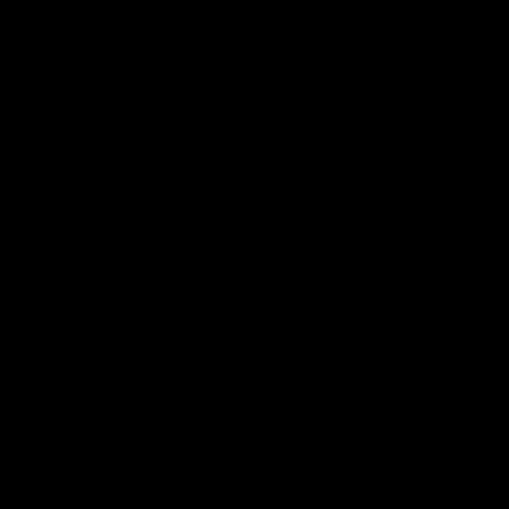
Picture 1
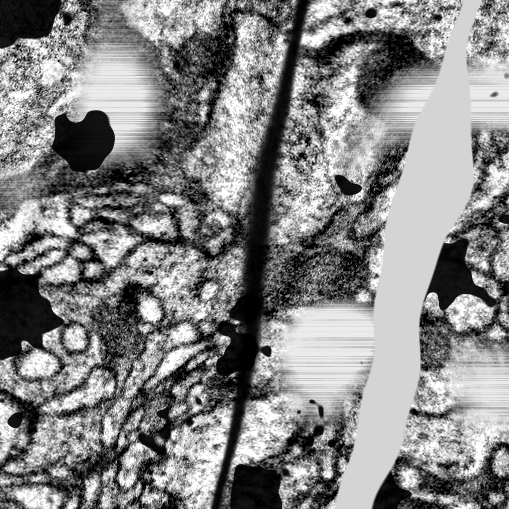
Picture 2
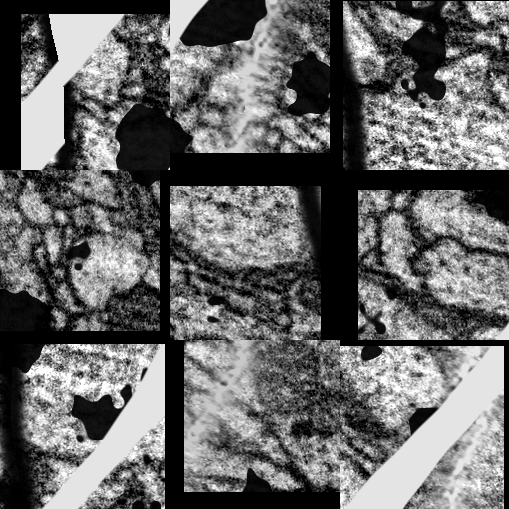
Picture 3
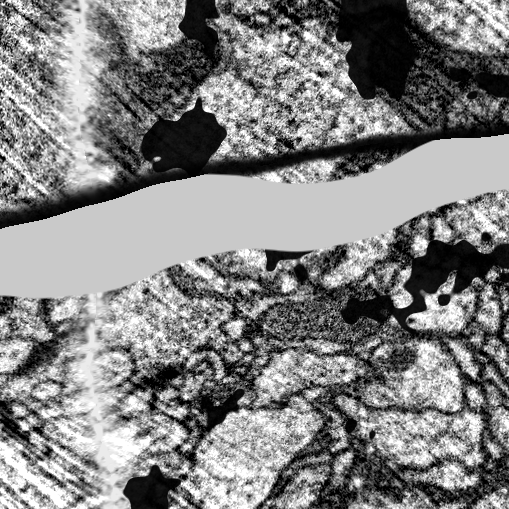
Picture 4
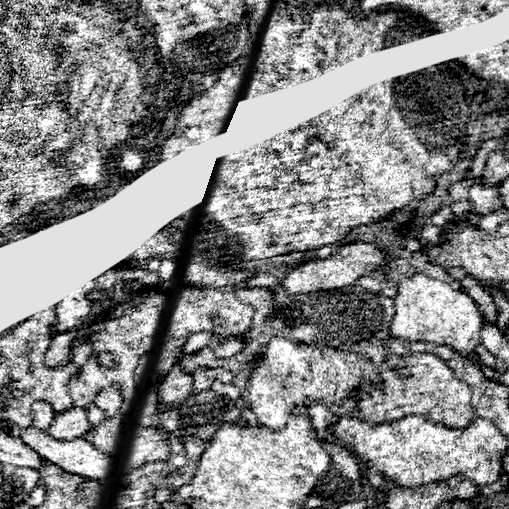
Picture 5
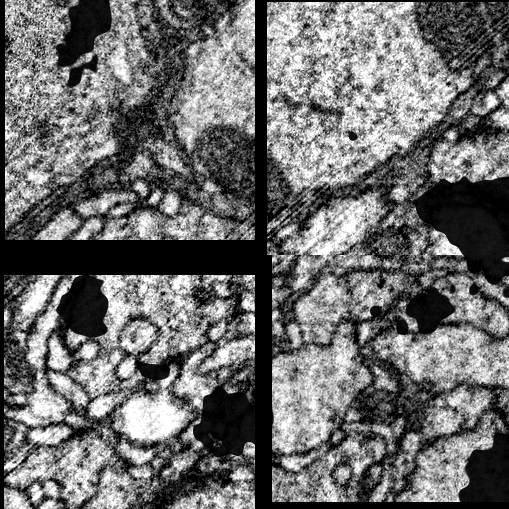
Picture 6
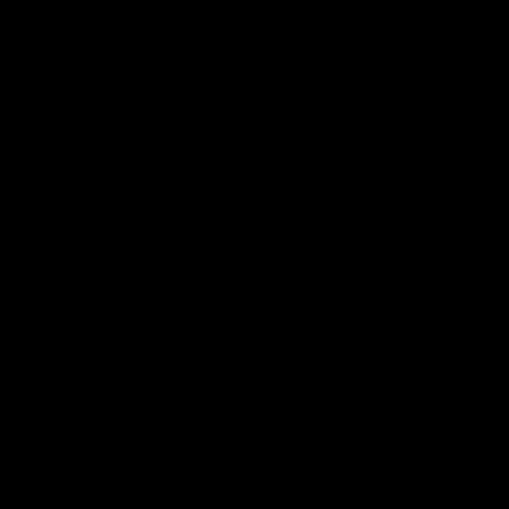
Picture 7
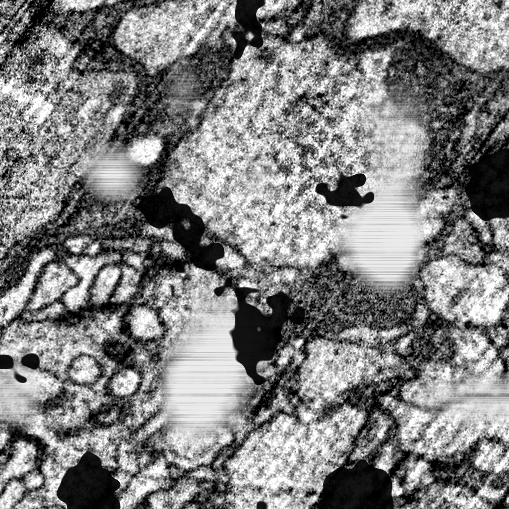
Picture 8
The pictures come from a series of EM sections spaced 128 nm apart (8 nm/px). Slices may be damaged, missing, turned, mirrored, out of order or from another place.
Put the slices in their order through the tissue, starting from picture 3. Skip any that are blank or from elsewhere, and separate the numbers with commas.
3, 2, 8, 4, 5, 6

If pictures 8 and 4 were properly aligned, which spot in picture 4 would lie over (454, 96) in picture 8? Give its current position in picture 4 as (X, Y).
(427, 93)

